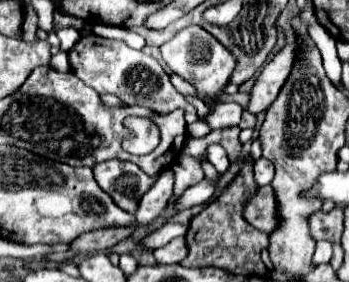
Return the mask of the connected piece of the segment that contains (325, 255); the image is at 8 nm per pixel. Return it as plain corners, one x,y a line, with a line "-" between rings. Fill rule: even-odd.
319,241
319,243
317,243
317,249
315,249
313,263
315,263
315,265
329,263
329,261
331,261
331,253
333,253
332,244
327,243
327,241

